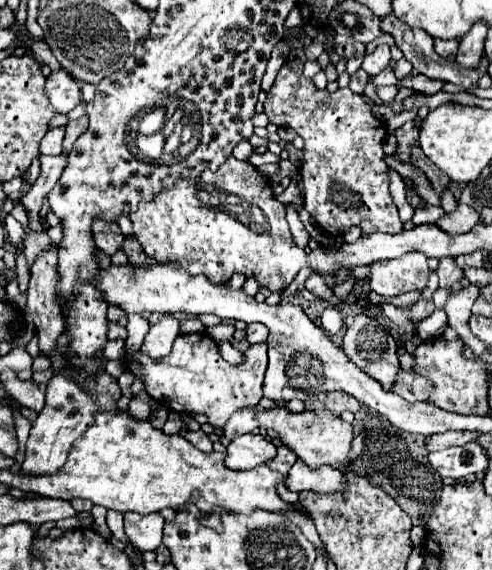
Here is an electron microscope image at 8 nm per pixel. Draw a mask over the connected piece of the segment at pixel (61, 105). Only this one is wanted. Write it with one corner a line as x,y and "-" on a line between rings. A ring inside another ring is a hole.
59,68
57,72
47,76
45,94
59,114
67,114
77,104
81,104
79,82
75,78
71,78
71,74
67,74
67,70
63,70
63,68

